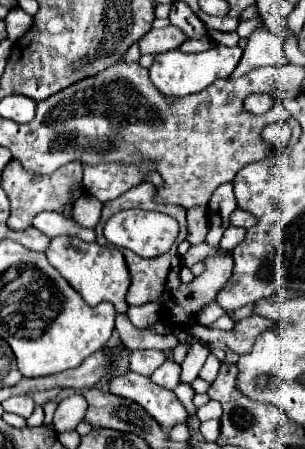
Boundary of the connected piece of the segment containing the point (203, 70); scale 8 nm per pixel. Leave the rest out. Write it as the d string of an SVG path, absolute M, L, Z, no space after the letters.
M214 45L204 53L182 53L180 49L166 51L166 53L154 55L154 63L150 67L150 81L166 95L182 97L182 95L198 93L210 83L214 83L218 77L230 77L240 57L242 57L242 49L238 45L235 47Z

